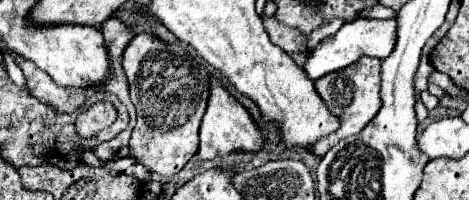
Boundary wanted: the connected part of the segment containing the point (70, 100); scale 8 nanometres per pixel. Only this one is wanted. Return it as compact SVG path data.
M17 57L17 65L21 67L25 79L27 79L27 89L43 103L53 107L57 113L73 113L87 101L87 91L65 91L65 87L57 87L53 79L37 65L29 63L27 59Z

